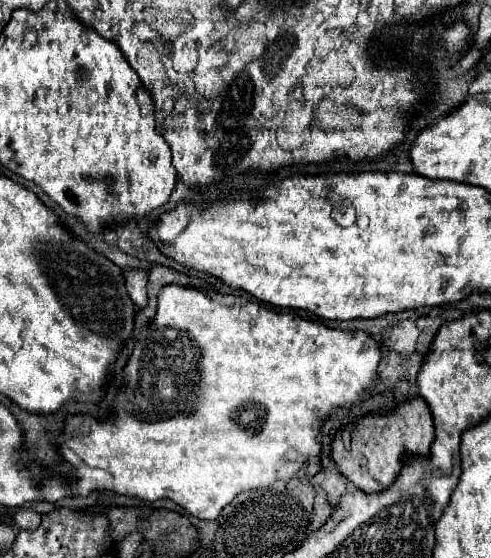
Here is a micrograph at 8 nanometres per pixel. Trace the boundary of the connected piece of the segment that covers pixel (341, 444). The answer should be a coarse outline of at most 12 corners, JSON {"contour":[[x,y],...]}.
{"contour":[[413,397],[337,431],[331,457],[363,493],[429,457],[431,411]]}

